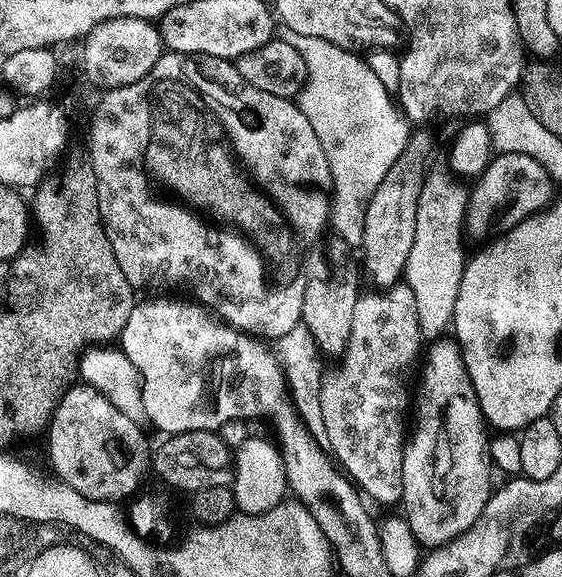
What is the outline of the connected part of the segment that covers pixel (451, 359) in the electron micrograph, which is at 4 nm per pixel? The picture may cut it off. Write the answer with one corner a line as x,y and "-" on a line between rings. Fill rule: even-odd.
443,342
426,352
423,384
418,384
413,399
413,430
403,452
401,511
423,549
443,547
465,534
481,517
493,490
489,437
483,434
485,420
470,387
463,353
458,342

